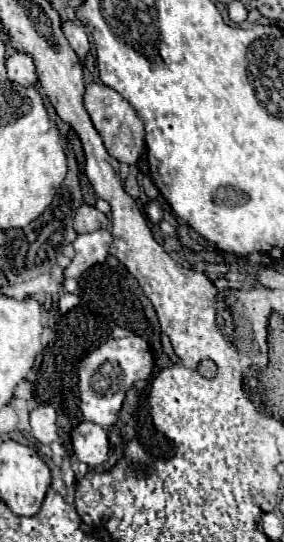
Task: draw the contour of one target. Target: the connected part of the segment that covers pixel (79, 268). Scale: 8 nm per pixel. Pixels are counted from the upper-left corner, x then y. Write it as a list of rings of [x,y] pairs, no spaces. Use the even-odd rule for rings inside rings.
[[[95,230],[95,232],[89,232],[89,234],[77,236],[75,242],[73,242],[75,256],[73,256],[71,264],[63,270],[63,276],[65,278],[67,276],[79,278],[93,264],[105,262],[105,258],[109,256],[111,242],[113,242],[113,236],[107,230]]]

